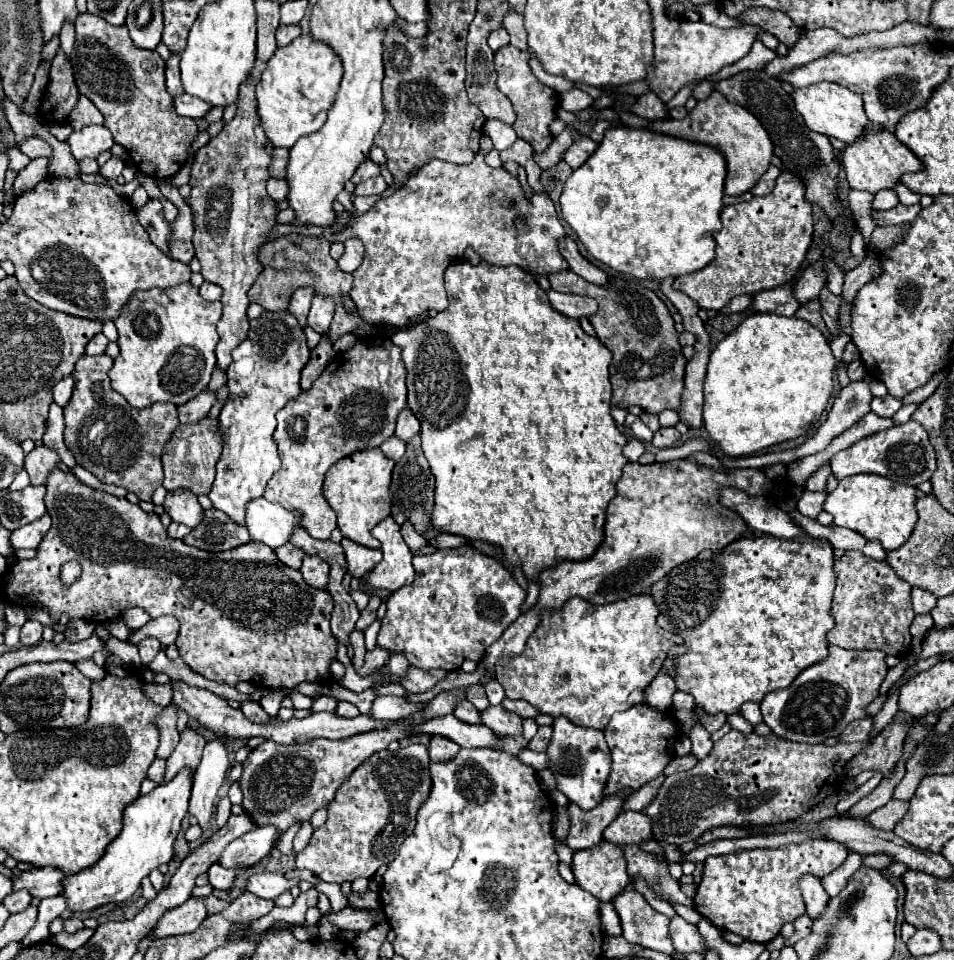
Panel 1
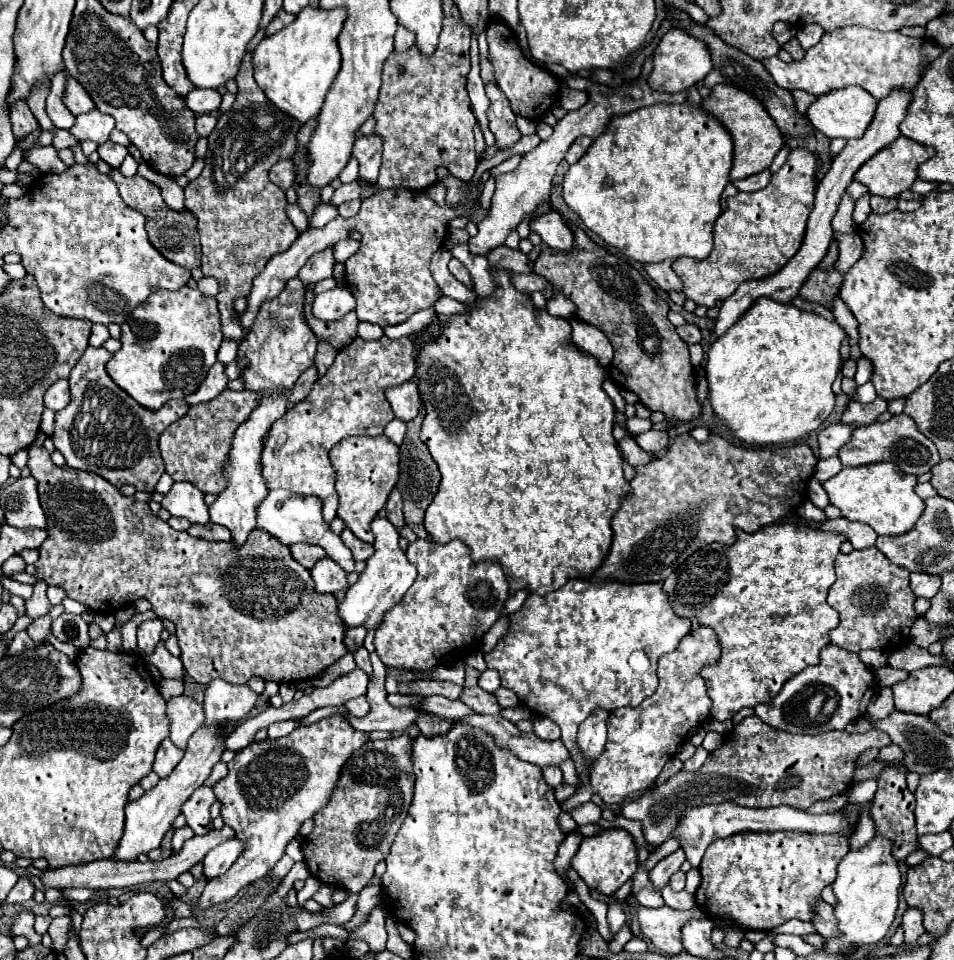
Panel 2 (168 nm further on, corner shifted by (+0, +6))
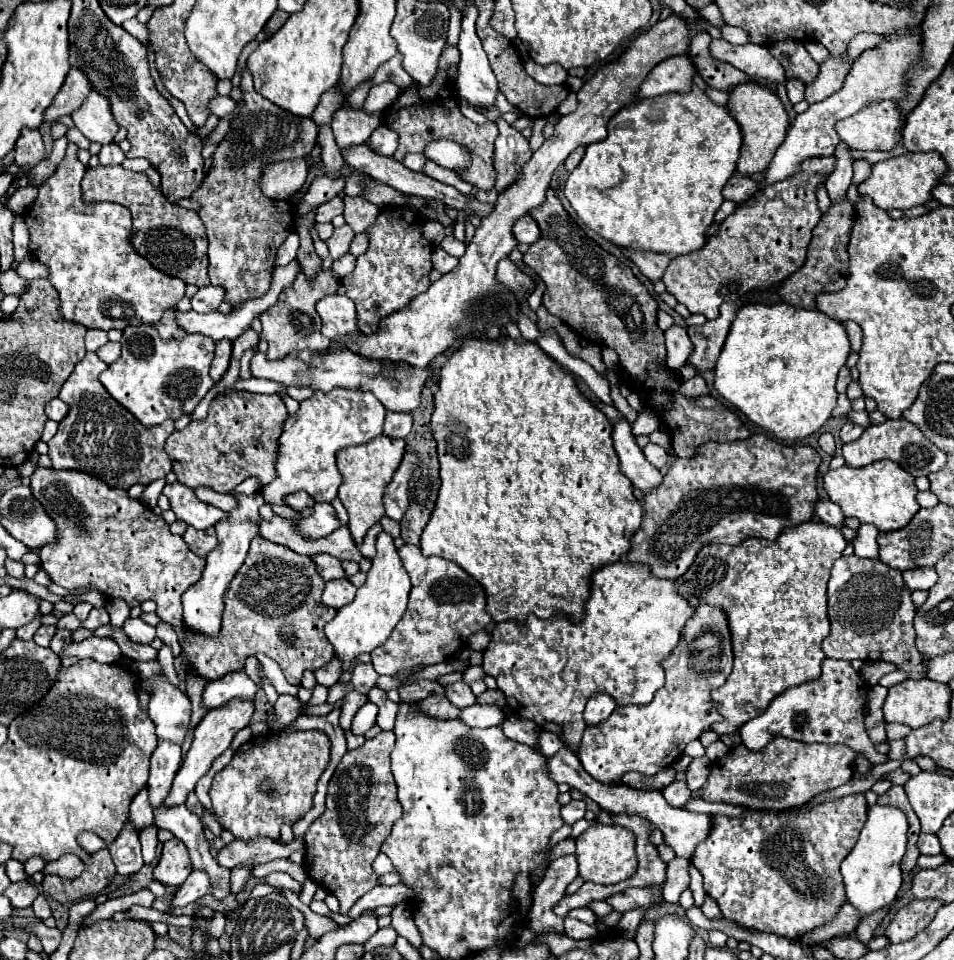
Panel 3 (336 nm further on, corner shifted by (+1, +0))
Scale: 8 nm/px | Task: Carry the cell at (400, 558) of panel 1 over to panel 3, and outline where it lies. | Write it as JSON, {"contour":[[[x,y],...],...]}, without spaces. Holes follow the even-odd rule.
{"contour":[[[381,532],[377,536],[377,556],[373,558],[373,566],[367,572],[367,582],[357,590],[355,600],[349,606],[337,610],[337,616],[325,626],[325,636],[333,644],[335,656],[343,662],[343,672],[347,672],[361,654],[373,652],[389,638],[391,630],[407,608],[409,588],[409,574],[401,566],[393,538]]]}

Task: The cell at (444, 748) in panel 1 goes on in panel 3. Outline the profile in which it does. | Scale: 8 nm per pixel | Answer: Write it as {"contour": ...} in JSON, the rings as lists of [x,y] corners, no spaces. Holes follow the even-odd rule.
{"contour":[[[433,694],[431,698],[425,698],[421,702],[421,708],[429,714],[429,716],[437,716],[437,718],[459,718],[461,708],[455,708],[445,694]]]}

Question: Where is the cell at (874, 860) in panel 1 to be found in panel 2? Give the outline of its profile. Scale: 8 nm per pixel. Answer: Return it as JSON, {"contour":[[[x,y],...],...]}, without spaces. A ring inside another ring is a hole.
{"contour":[[[894,762],[886,764],[878,776],[878,792],[870,806],[870,816],[876,826],[876,836],[892,840],[892,854],[896,860],[904,860],[918,848],[918,836],[914,826],[914,794],[906,788],[906,774]]]}

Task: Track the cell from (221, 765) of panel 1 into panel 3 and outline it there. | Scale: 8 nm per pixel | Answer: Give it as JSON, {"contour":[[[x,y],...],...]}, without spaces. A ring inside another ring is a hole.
{"contour":[[[235,670],[207,684],[203,692],[203,706],[207,710],[213,710],[223,706],[231,698],[253,698],[255,692],[257,692],[257,684],[245,674],[245,670]]]}

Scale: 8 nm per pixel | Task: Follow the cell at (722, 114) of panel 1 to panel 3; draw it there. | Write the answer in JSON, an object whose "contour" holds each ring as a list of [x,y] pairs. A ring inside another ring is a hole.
{"contour":[[[751,80],[751,82],[743,82],[731,90],[731,98],[729,98],[727,106],[729,106],[731,114],[735,116],[735,120],[739,122],[741,132],[743,132],[743,146],[741,146],[741,156],[737,162],[737,172],[743,176],[751,176],[755,172],[767,170],[771,158],[775,156],[775,150],[781,146],[781,142],[787,134],[787,128],[789,128],[789,116],[787,116],[783,102],[771,90],[769,84],[765,86],[765,84]]]}

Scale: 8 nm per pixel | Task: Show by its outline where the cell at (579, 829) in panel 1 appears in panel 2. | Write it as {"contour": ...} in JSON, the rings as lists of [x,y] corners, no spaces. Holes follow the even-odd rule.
{"contour":[[[572,830],[570,834],[566,834],[564,842],[562,842],[560,848],[558,848],[558,858],[554,860],[554,868],[556,868],[558,874],[566,874],[566,870],[568,870],[568,866],[570,866],[570,860],[572,860],[572,856],[576,854],[582,838],[584,838],[584,836],[582,836],[578,830]]]}

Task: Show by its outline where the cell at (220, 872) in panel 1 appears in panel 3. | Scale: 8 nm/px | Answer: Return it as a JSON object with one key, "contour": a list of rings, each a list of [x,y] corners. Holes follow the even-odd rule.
{"contour":[[[177,838],[163,844],[161,860],[153,870],[153,878],[163,886],[181,886],[191,874],[191,860],[187,848]]]}

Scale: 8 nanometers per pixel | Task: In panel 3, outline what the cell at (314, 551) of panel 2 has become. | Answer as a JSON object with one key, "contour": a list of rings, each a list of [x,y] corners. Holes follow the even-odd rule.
{"contour":[[[317,554],[317,556],[313,556],[313,562],[317,566],[317,572],[323,576],[323,580],[345,578],[345,570],[341,566],[341,560],[337,560],[329,554]]]}

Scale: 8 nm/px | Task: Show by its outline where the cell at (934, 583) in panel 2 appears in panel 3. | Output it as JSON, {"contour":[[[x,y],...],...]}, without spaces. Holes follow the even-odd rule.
{"contour":[[[911,568],[903,570],[903,580],[911,590],[929,590],[937,582],[935,568]]]}

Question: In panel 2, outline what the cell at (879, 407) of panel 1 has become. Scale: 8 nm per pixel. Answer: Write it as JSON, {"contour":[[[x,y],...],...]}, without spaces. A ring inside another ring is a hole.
{"contour":[[[878,396],[870,404],[862,404],[862,402],[850,404],[848,410],[842,414],[842,420],[844,420],[844,424],[868,426],[868,424],[874,424],[878,420],[878,416],[884,414],[886,410],[888,410],[888,400],[884,400],[884,398]]]}

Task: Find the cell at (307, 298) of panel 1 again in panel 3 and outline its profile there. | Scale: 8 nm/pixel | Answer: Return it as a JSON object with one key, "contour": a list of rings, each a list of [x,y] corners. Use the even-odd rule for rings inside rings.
{"contour":[[[345,224],[341,228],[335,228],[333,236],[327,240],[327,246],[329,246],[329,252],[331,252],[331,258],[333,260],[337,260],[345,252],[349,252],[349,246],[351,246],[353,236],[355,236],[355,232],[351,230],[349,224]]]}

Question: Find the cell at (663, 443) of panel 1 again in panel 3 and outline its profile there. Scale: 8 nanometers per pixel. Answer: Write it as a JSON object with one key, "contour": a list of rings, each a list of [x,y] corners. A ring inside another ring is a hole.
{"contour":[[[647,444],[647,446],[643,448],[643,454],[647,456],[647,460],[649,460],[655,468],[663,468],[663,466],[667,464],[667,452],[665,452],[665,448],[661,448],[661,446],[657,446],[657,444]]]}

